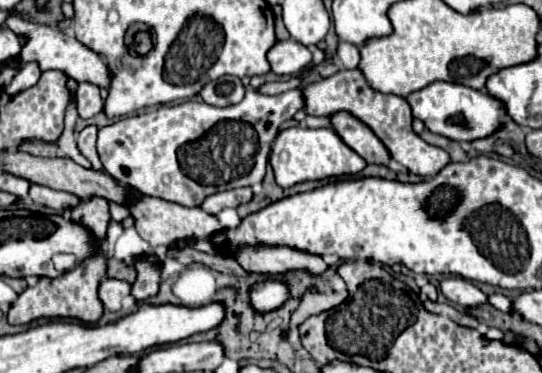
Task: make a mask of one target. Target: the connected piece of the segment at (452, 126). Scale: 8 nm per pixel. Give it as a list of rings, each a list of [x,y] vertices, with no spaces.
[[[433,82],[423,90],[411,92],[407,96],[413,118],[419,118],[427,130],[441,134],[457,142],[473,142],[479,138],[489,138],[503,128],[501,118],[507,116],[505,102],[491,96],[487,90],[473,90],[455,82]]]

